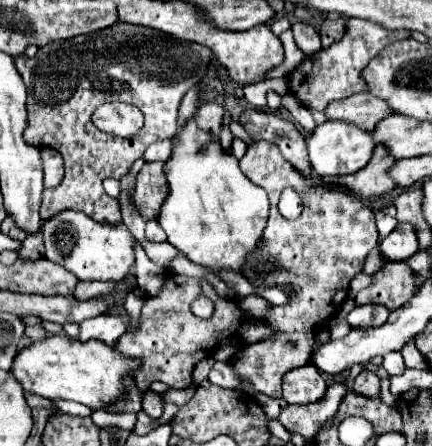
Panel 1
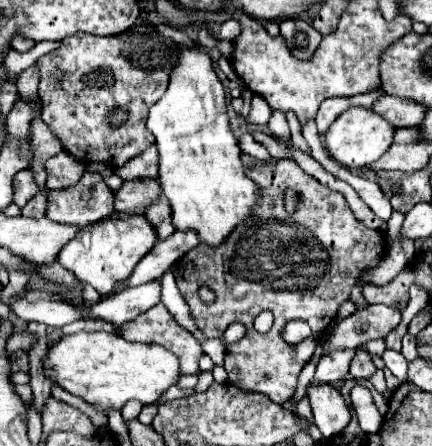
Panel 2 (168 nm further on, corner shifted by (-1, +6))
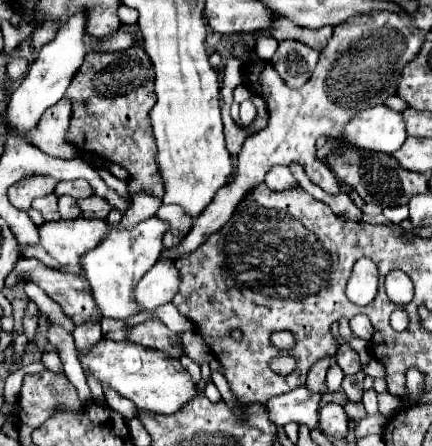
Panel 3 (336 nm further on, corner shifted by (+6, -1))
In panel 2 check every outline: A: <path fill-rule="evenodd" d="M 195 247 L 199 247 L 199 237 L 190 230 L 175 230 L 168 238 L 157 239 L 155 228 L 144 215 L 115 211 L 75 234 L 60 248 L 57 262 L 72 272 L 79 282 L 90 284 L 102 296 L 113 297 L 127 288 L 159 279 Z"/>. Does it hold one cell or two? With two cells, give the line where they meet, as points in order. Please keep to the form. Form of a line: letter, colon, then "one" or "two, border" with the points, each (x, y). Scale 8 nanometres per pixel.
A: two, border (157, 239), (135, 264), (130, 275), (119, 281), (107, 295)

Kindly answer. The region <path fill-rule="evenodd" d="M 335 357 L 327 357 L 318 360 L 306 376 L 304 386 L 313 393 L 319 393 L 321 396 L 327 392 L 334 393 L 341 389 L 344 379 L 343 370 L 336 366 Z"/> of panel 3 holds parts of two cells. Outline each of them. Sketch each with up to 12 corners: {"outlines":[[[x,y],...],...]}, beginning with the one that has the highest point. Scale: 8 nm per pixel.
{"outlines":[[[335,357],[310,367],[304,386],[321,396],[328,392],[326,374]],[[339,366],[329,367],[326,374],[328,392],[341,389],[344,373]]]}

